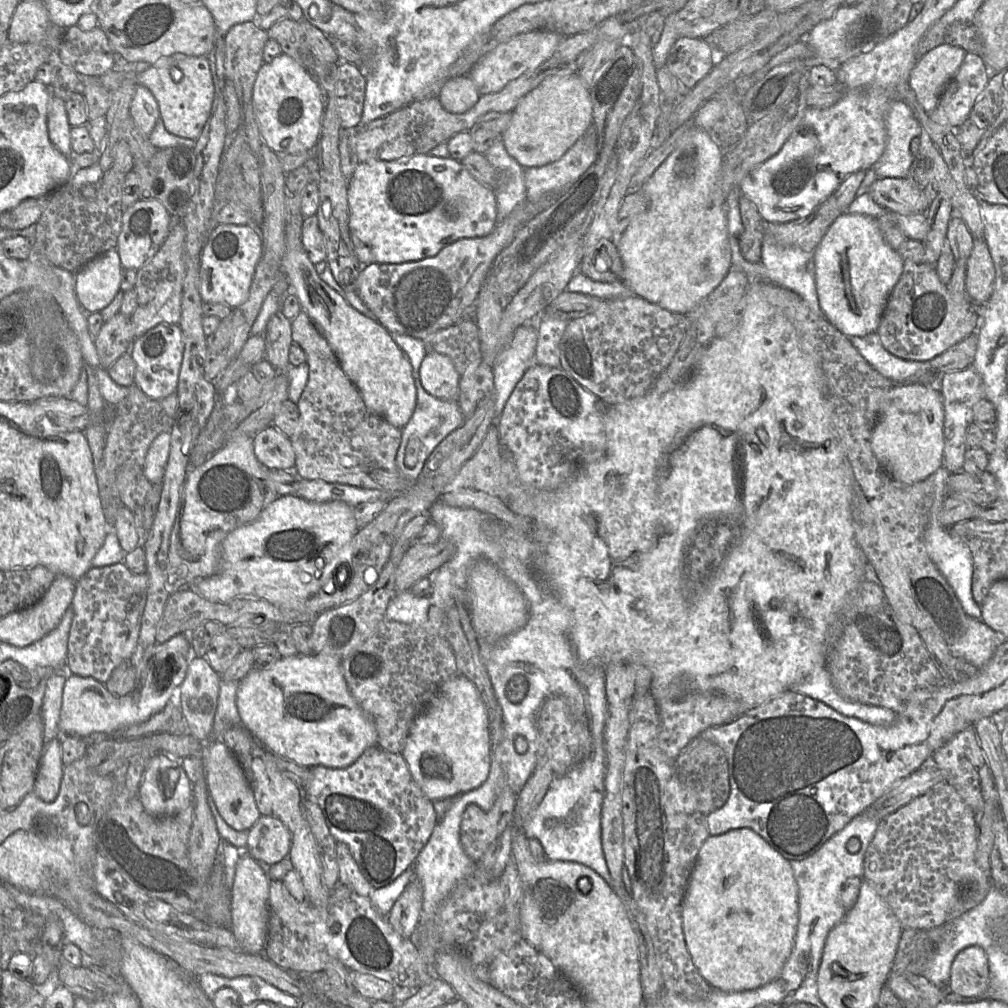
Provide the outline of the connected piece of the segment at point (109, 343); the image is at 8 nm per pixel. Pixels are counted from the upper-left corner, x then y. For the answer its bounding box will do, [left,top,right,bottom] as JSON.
[94,312,133,369]

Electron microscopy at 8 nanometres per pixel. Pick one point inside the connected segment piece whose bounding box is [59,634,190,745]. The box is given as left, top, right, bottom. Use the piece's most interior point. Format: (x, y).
(89, 711)

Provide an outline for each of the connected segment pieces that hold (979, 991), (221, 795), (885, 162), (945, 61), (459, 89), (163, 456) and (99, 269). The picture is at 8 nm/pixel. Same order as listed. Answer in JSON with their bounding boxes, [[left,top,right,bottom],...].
[[950,946,989,998],[203,740,261,831],[872,101,922,179],[909,43,965,113],[437,75,480,114],[144,432,171,485],[74,250,123,312]]

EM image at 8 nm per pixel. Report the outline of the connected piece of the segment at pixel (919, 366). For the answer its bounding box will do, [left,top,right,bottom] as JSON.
[849,332,932,384]

